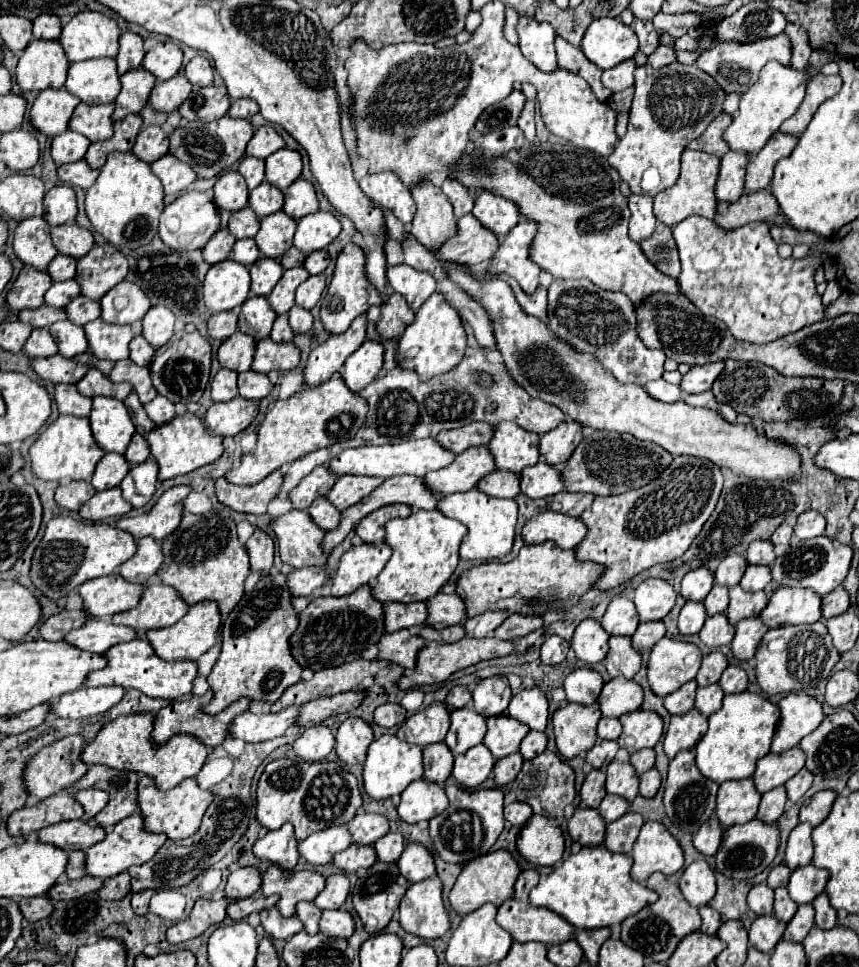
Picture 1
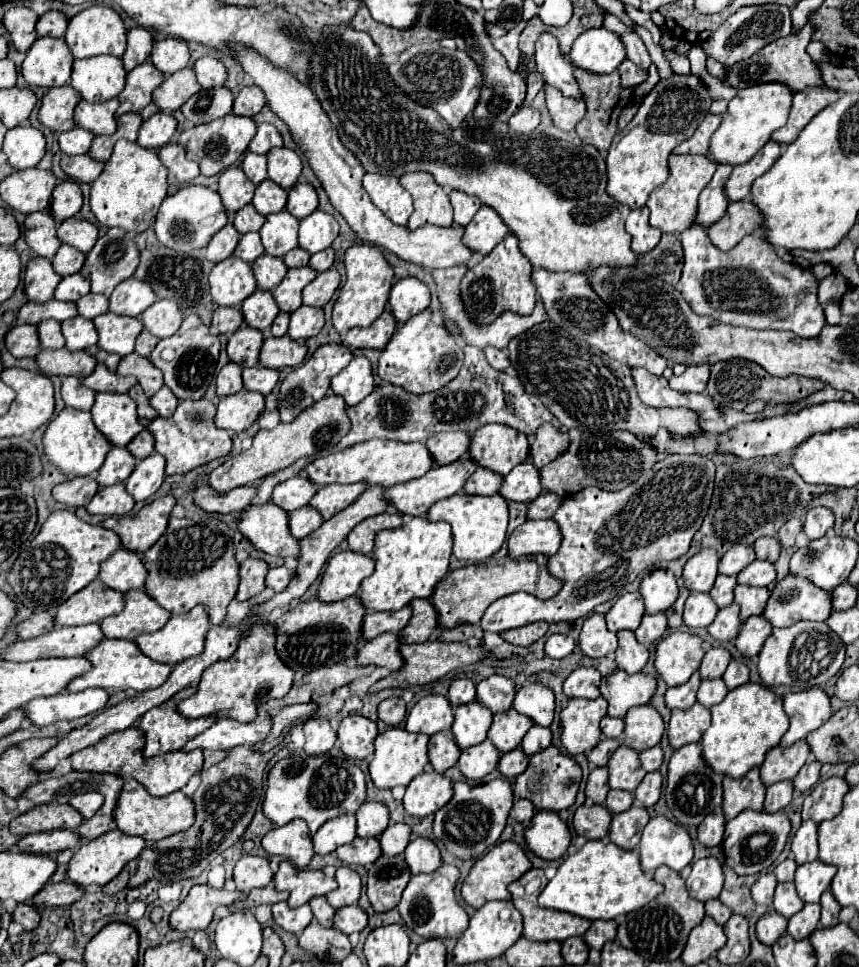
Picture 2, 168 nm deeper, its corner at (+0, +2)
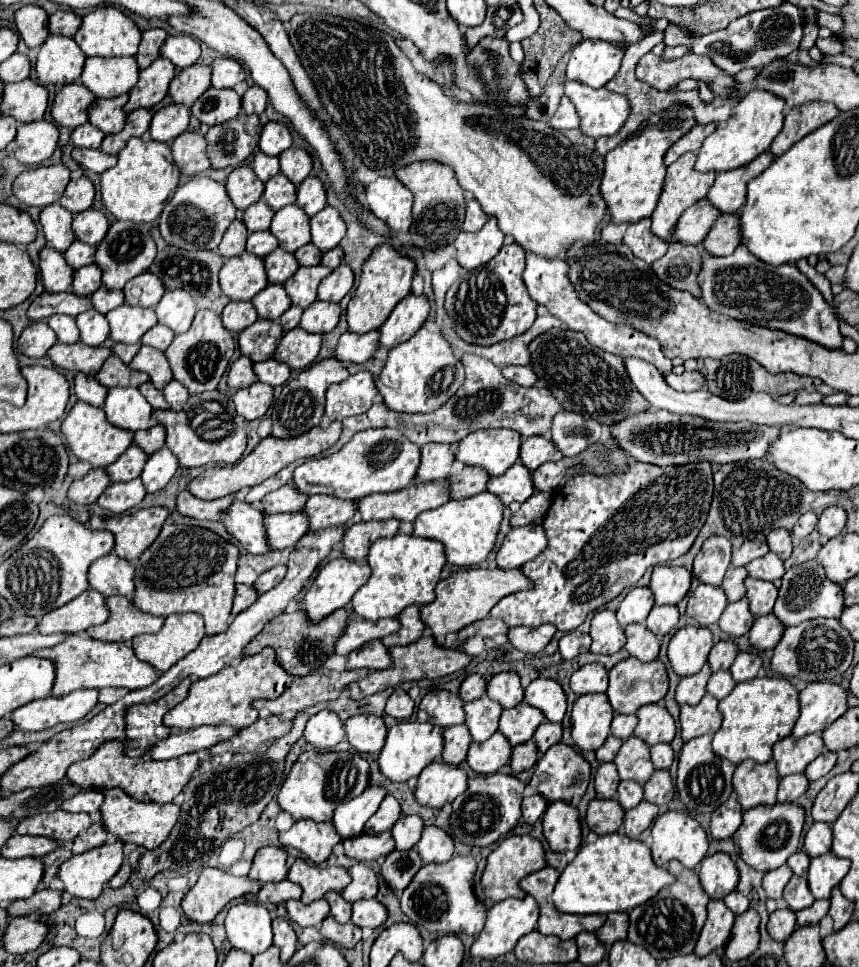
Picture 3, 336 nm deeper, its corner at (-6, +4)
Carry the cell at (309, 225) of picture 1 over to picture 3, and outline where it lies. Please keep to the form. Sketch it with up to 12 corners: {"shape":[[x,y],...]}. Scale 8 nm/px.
{"shape":[[331,206],[311,218],[311,244],[321,252],[345,236],[345,222]]}

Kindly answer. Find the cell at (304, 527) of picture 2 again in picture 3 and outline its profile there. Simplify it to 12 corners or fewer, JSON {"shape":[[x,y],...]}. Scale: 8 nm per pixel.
{"shape":[[303,510],[267,516],[271,550],[293,548],[309,530]]}

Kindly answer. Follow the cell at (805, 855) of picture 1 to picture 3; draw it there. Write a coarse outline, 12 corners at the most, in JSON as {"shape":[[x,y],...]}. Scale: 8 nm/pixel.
{"shape":[[813,822],[803,850],[809,858],[831,850],[831,826]]}

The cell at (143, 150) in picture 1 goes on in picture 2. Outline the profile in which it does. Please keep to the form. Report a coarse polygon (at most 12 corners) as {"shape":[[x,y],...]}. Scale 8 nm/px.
{"shape":[[157,112],[141,124],[137,144],[157,150],[171,140],[177,120]]}

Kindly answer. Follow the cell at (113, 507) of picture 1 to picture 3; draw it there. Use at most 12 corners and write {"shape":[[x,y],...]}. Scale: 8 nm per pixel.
{"shape":[[141,478],[109,484],[97,504],[125,514],[145,498]]}

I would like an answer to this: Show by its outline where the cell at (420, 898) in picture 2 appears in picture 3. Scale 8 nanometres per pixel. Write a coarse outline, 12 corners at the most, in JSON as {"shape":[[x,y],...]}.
{"shape":[[475,860],[425,864],[401,910],[429,932],[477,936]]}

